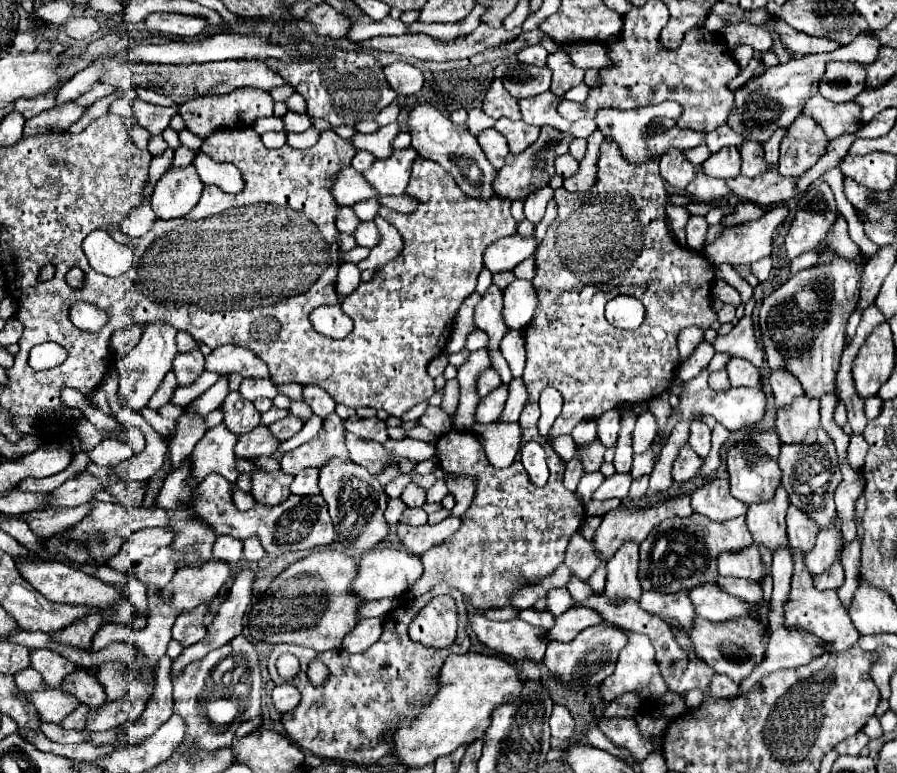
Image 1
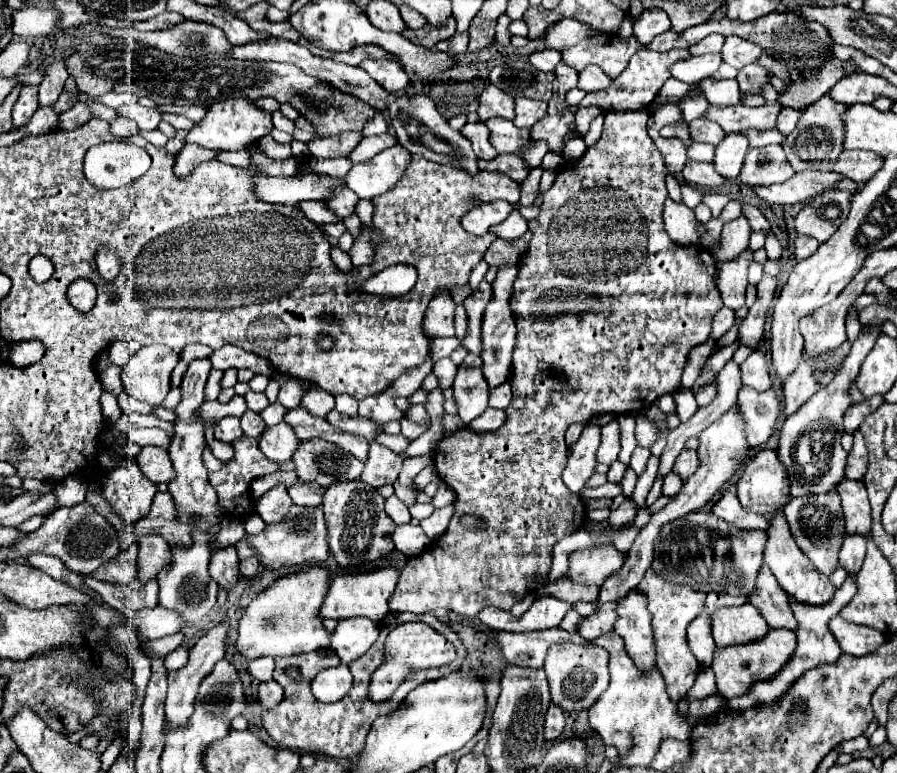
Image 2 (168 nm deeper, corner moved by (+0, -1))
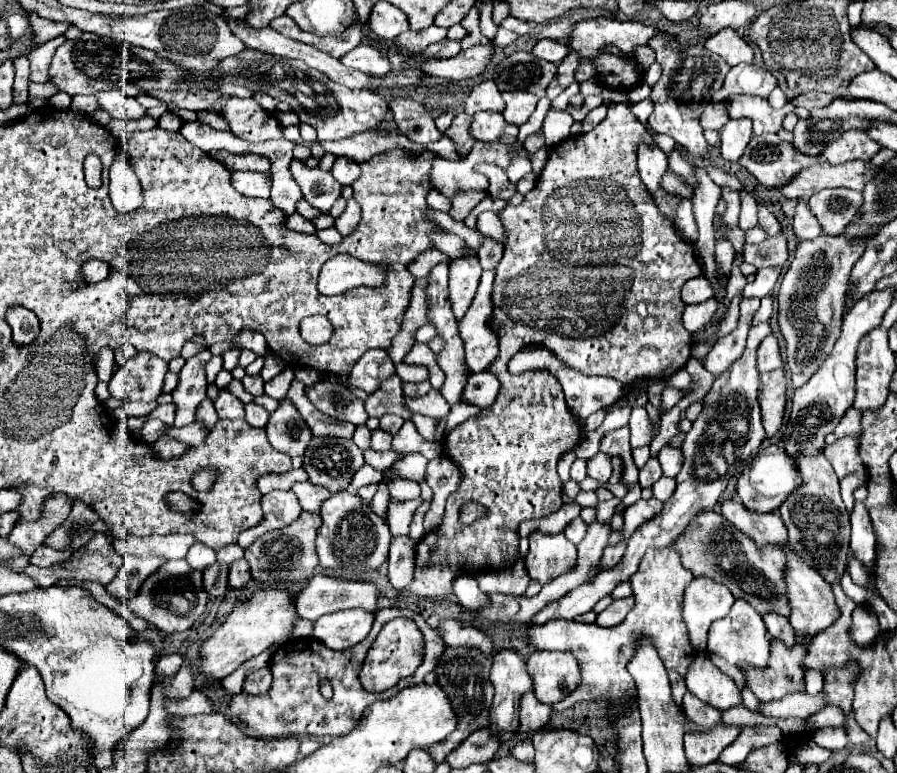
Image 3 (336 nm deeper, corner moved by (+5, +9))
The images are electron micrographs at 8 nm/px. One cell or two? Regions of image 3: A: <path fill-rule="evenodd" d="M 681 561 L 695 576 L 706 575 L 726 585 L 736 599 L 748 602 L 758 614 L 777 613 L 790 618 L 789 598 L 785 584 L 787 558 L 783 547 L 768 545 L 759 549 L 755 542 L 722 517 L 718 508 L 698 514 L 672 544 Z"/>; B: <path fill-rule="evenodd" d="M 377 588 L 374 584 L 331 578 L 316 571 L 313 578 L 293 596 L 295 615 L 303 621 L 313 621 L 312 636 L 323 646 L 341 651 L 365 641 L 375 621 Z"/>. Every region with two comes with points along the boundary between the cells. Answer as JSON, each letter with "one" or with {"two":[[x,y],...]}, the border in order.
{"A":"one","B":{"two":[[374,611],[361,607],[340,609],[331,613],[325,613],[312,620]]}}

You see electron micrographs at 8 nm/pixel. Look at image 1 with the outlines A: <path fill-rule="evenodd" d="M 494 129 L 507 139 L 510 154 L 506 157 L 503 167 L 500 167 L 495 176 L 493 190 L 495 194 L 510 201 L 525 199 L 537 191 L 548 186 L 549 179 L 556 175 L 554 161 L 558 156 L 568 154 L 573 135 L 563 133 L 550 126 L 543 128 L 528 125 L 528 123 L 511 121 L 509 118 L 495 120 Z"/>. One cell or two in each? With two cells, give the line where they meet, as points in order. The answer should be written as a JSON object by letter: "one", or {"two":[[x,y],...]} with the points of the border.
{"A":{"two":[[540,128],[538,136],[534,141],[520,152],[510,154]]}}

